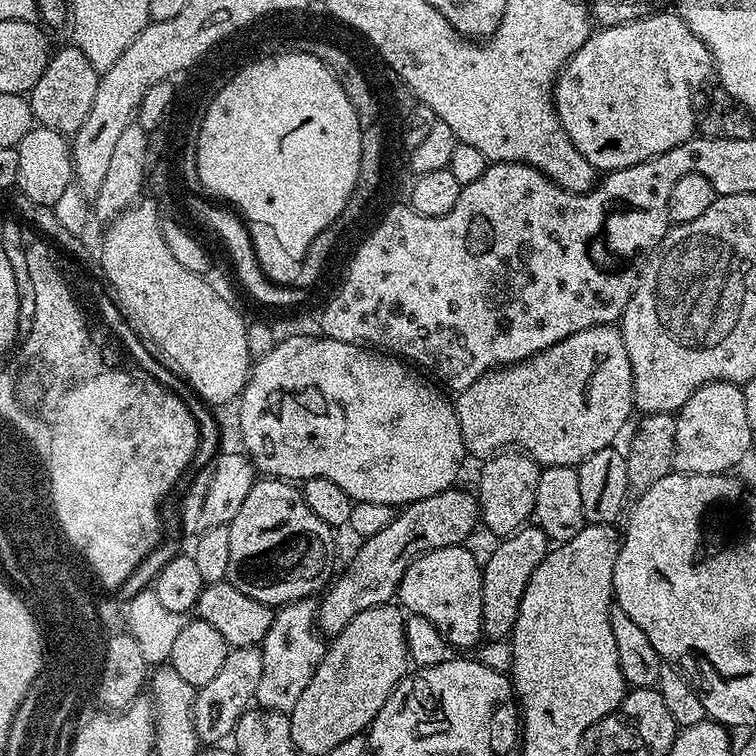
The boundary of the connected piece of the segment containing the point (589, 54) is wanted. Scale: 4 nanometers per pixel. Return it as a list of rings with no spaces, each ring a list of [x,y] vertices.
[[[661,10],[653,12],[651,16],[643,16],[637,20],[622,22],[621,24],[609,24],[593,31],[592,35],[588,37],[588,40],[582,46],[582,50],[578,50],[569,58],[568,65],[562,69],[560,77],[556,79],[556,90],[554,93],[556,113],[566,130],[566,134],[570,138],[570,142],[574,142],[576,149],[596,169],[615,170],[617,168],[629,168],[692,139],[698,128],[698,108],[692,105],[692,84],[698,83],[699,80],[709,79],[711,81],[713,76],[714,65],[712,63],[712,55],[708,47],[702,42],[702,38],[698,38],[698,34],[694,34],[694,30],[690,30],[690,26],[686,26],[686,22],[675,11]]]

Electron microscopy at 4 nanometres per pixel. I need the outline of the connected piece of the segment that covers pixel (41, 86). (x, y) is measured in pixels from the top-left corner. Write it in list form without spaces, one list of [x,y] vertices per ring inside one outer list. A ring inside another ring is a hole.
[[[75,46],[60,48],[48,57],[46,70],[42,70],[42,78],[32,87],[30,103],[32,119],[41,128],[58,130],[65,134],[75,134],[86,122],[86,114],[90,114],[90,106],[94,106],[94,93],[98,91],[100,73],[90,66],[90,58],[82,54]]]

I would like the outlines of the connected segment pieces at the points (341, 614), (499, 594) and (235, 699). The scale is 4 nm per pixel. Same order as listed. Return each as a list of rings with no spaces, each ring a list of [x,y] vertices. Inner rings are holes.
[[[460,486],[447,488],[445,492],[439,492],[430,498],[415,500],[413,504],[403,505],[393,515],[391,522],[382,526],[382,530],[378,530],[378,534],[367,537],[363,541],[362,544],[364,545],[357,550],[356,557],[348,564],[348,569],[341,576],[339,573],[329,583],[318,602],[319,631],[325,637],[334,638],[342,630],[346,630],[346,626],[350,626],[352,619],[358,614],[362,614],[362,610],[370,610],[379,604],[389,603],[399,593],[402,574],[406,574],[412,560],[425,552],[433,552],[439,548],[454,546],[455,544],[464,544],[467,541],[467,536],[475,530],[476,524],[478,528],[480,523],[479,499],[473,493],[471,496],[470,493],[463,492]]]
[[[525,526],[505,536],[482,564],[482,626],[484,636],[492,642],[504,642],[512,635],[512,627],[518,618],[518,606],[522,606],[522,594],[530,582],[530,574],[538,570],[542,558],[550,551],[548,535],[539,526]]]
[[[259,647],[231,649],[226,663],[217,677],[197,689],[192,704],[192,725],[201,743],[216,746],[235,733],[238,718],[255,699],[259,679],[262,678],[262,656]]]

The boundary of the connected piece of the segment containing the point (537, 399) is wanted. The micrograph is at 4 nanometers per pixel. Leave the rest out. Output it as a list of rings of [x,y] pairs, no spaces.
[[[599,324],[578,330],[578,334],[570,334],[570,338],[562,338],[562,342],[519,360],[517,364],[493,368],[478,378],[474,386],[459,393],[454,407],[464,451],[469,457],[487,458],[515,446],[527,456],[534,457],[541,466],[578,466],[590,458],[590,454],[613,447],[620,431],[624,427],[627,429],[633,419],[632,371],[626,342],[622,342],[622,334],[616,324]]]

